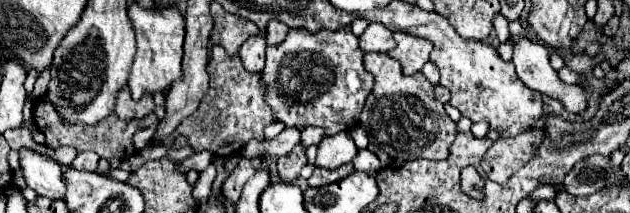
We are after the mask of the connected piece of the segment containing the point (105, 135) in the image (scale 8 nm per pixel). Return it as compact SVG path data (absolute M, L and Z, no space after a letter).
M41 97L35 101L35 125L37 129L45 135L45 145L51 149L57 147L75 147L79 153L83 151L95 151L99 157L111 161L125 161L131 155L135 155L135 147L133 147L133 135L137 129L147 129L151 125L157 125L159 119L155 113L147 115L145 119L133 119L133 121L121 121L117 115L107 117L103 123L93 125L93 127L85 127L85 125L67 125L57 111L51 107L51 103L47 101L47 97Z

